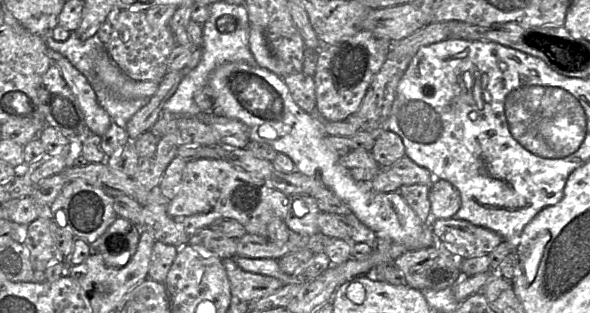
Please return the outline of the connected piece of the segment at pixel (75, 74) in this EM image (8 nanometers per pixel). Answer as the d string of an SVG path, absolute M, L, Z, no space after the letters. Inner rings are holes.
M47 48L47 54L52 63L58 66L64 80L77 98L89 132L103 136L109 129L112 119L99 104L87 78L62 54L50 48Z

